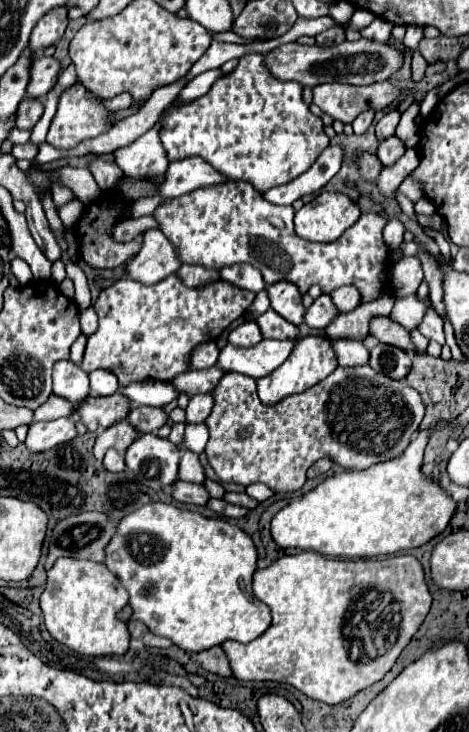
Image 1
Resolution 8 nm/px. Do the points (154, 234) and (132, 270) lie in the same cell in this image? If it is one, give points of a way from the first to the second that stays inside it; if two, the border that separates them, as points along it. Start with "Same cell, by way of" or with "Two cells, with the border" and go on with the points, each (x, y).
Same cell, by way of (139, 259)

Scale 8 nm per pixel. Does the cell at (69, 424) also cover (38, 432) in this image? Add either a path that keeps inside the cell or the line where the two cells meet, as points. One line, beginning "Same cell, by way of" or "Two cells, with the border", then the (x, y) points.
Same cell, by way of (52, 428), (40, 434)

